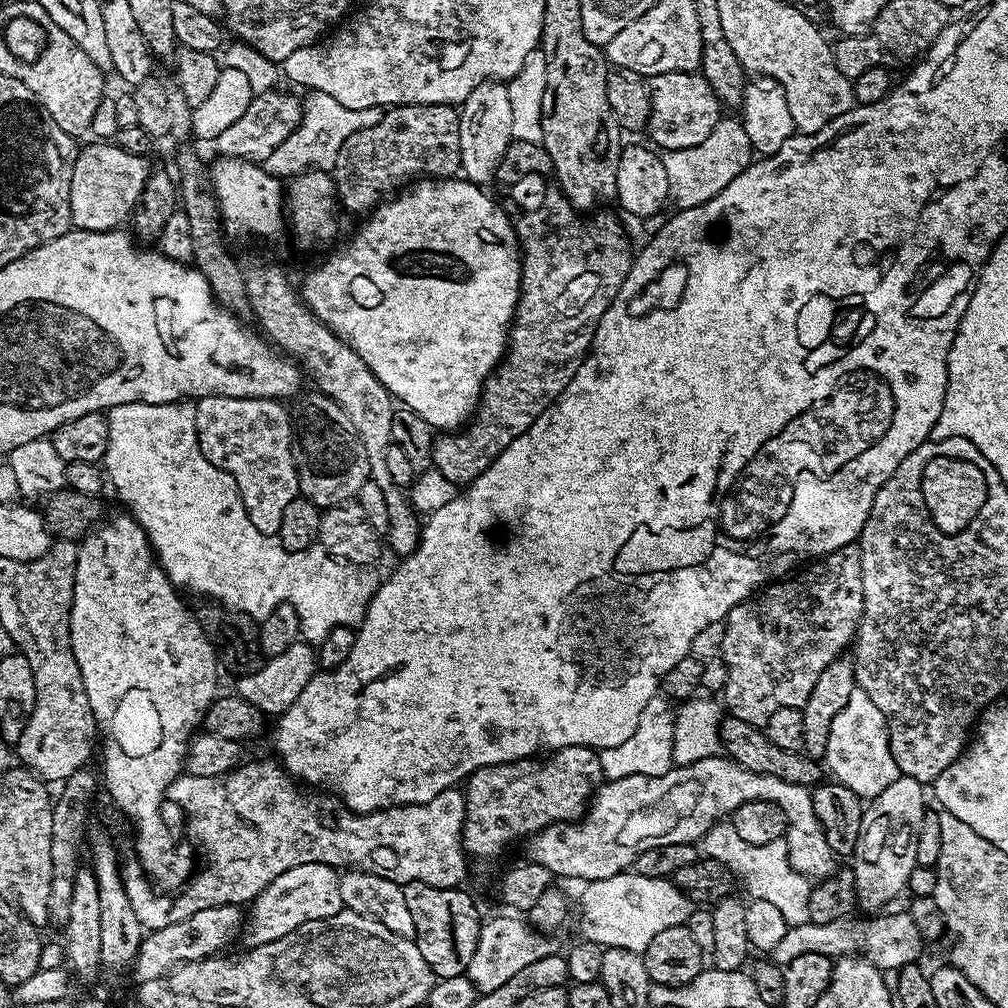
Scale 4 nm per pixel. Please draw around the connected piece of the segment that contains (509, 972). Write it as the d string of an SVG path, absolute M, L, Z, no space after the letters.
M496 916L489 924L487 921L480 925L478 946L474 950L474 958L470 958L470 966L466 973L477 993L498 990L502 982L510 982L510 978L514 978L518 970L530 966L530 962L538 962L553 955L554 948L548 941L551 939L545 933L533 928L527 919L512 916Z

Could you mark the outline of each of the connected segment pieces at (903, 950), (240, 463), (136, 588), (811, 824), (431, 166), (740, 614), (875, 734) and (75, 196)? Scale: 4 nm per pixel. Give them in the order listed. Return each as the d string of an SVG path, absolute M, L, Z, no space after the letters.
M902 910L892 912L889 916L880 915L884 914L873 915L876 917L868 922L856 920L857 918L845 918L825 924L809 922L789 927L782 942L771 950L771 963L783 966L794 962L794 958L799 958L802 954L826 954L833 958L866 954L867 960L881 970L889 970L888 968L899 970L905 968L907 964L917 963L921 959L920 951L926 947L926 941L920 936L910 912Z
M201 396L195 401L196 437L202 454L234 478L250 514L262 534L276 536L286 506L298 498L296 459L292 453L292 416L280 400Z
M123 515L113 520L105 519L79 541L74 570L74 602L70 610L70 642L78 670L82 670L82 686L86 686L90 710L94 710L102 752L104 748L103 787L105 784L113 802L130 819L136 820L139 867L157 885L179 889L193 875L194 867L191 858L176 849L176 836L168 829L160 807L166 804L169 786L185 771L188 745L197 735L208 707L218 695L218 652L202 630L195 611L184 605L177 585L154 559L148 535L136 517Z
M717 755L688 765L673 766L660 775L636 774L601 783L589 801L584 818L586 824L552 824L543 832L536 833L527 845L528 852L532 855L529 857L531 863L546 866L556 878L569 876L572 880L584 880L583 882L605 880L619 872L629 871L642 850L654 850L654 846L671 844L696 844L710 827L732 815L738 806L756 800L772 801L786 814L788 826L784 836L789 844L789 861L794 870L816 882L837 871L838 860L830 850L830 842L826 842L826 834L814 812L809 787L752 772L726 756Z
M398 104L385 111L380 122L358 130L342 143L337 164L330 175L336 182L341 209L348 212L371 213L385 194L401 187L400 180L409 178L452 178L460 172L460 113L450 104Z
M856 542L813 559L787 578L777 579L759 594L735 604L723 619L725 638L719 652L729 674L722 691L723 707L742 722L757 726L763 726L774 710L803 708L822 670L826 670L826 666L830 666L830 662L839 656L845 655L847 648L844 647L853 643L863 614L862 554Z
M859 686L850 694L850 702L842 706L842 711L838 713L838 718L834 718L834 726L830 726L830 742L826 742L826 754L822 758L827 771L832 771L831 779L835 783L846 786L854 790L862 798L871 798L882 794L890 782L894 782L900 777L898 762L894 762L894 754L890 752L890 742L888 741L888 719L870 702L870 694L866 694Z
M94 142L77 151L70 180L70 214L73 227L81 232L111 232L121 227L135 211L152 173L150 160L130 154L114 142Z

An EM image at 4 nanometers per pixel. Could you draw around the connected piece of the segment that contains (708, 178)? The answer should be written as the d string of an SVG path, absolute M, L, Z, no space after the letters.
M722 118L714 130L710 130L710 138L706 142L698 142L698 146L690 146L682 150L664 152L662 159L666 166L668 194L673 201L703 202L714 198L726 186L742 174L748 165L753 163L754 153L750 138L746 138L746 130L739 119Z

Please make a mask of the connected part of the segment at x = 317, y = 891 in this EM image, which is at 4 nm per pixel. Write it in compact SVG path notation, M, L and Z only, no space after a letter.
M307 864L294 866L294 870L286 870L286 874L274 878L274 882L270 882L270 886L266 886L266 890L262 890L262 894L258 894L250 905L252 916L250 912L246 924L247 943L255 946L274 942L306 922L338 914L344 908L340 877L341 873L329 864Z

